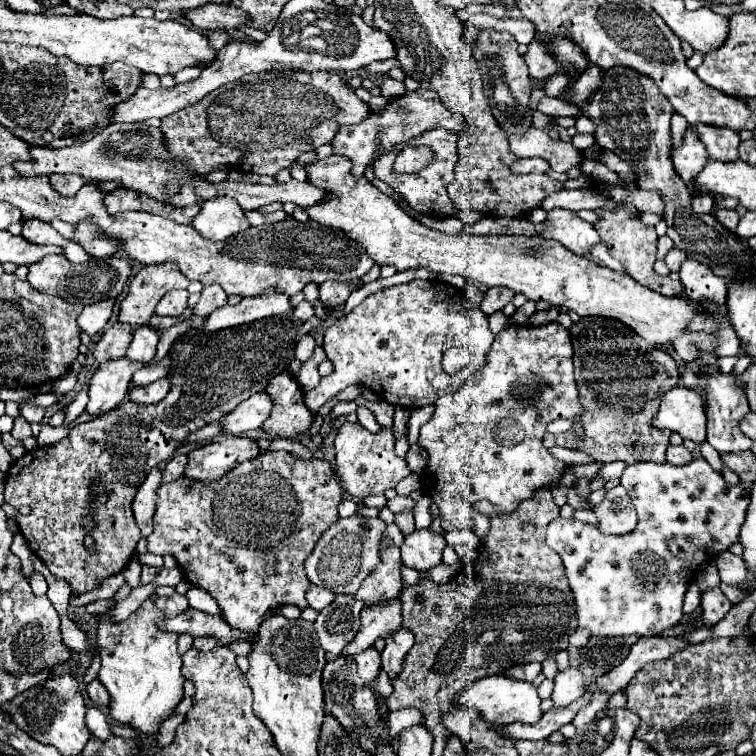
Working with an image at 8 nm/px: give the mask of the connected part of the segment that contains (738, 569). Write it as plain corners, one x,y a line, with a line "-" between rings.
721,552
721,554
717,554
715,564
717,564
717,568
719,568
721,582
725,582
725,584
737,586
737,584
743,584
743,582
747,580
747,576
749,576
743,558
741,558
741,556
733,556
731,552

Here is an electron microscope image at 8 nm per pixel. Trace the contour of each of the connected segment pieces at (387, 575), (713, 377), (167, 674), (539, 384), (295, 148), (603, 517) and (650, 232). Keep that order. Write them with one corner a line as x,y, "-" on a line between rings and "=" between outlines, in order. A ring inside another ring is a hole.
389,524
383,532
379,544
379,558
381,562
371,570
371,576
363,580
361,588
353,594
353,598
361,600
365,608
371,608
379,602
393,600
403,590
401,580
401,556
399,546
403,542
403,534
395,524
=
691,362
685,366
685,372
681,376
681,384
687,388
697,388
697,386
705,386
705,400
707,400
707,442
721,454
727,452
743,452
751,448
751,440
747,436
743,436
743,432
739,430
739,420
743,420
743,416
747,416
747,412
751,412
749,404
747,404
747,396
743,386
737,382
739,378
735,374
707,374
703,370
699,370
699,362
=
145,600
143,606
127,620
115,624
107,618
99,620
97,648
101,656
99,680
109,692
109,716
115,722
131,726
143,734
157,734
159,722
169,718
177,704
183,700
183,674
181,656
177,654
177,636
163,632
155,626
157,620
165,618
163,612
=
551,322
551,324
545,324
545,326
509,326
507,330
499,332
495,342
491,344
489,352
487,352
487,362
481,370
473,372
465,382
463,386
453,392
453,394
447,394
447,396
441,396
437,402
435,402
435,414
433,418
421,428
421,436
419,436
419,444
427,450
429,454
429,462
427,462
427,468
423,470
423,490
431,496
431,500
437,504
437,508
441,510
441,526
445,532
451,532
451,530
463,530
463,528
469,528
473,524
473,514
471,514
471,508
477,500
489,500
493,502
497,508
505,510
505,512
513,512
523,500
531,498
537,490
545,488
547,484
551,484
551,480
555,478
561,478
561,474
565,472
565,462
561,460
555,460
551,456
551,452
543,446
543,434
547,432
547,424
557,420
557,418
577,418
583,414
583,406
579,402
579,392
577,392
577,384
575,384
575,378
573,378
573,346
571,346
571,334
567,328
563,328
559,322
=
261,72
261,74
249,74
247,78
241,78
237,82
225,84
225,86
209,92
201,102
197,102
193,106
187,106
185,110
179,110
177,114
171,114
171,116
163,118
161,132
165,136
165,144
167,144
167,150
171,152
173,160
187,160
189,170
193,170
195,174
209,174
217,166
235,166
241,172
273,176
279,170
291,166
303,152
309,152
309,150
315,150
315,148
319,148
323,144
329,144
333,140
339,124
357,124
357,122
365,120
369,114
371,114
369,106
365,102
361,102
349,86
345,86
345,80
341,76
337,76
333,72
=
621,484
607,490
605,500
593,506
593,512
597,514
597,528
603,534
627,534
637,526
635,506
=
617,204
615,212
607,212
607,210
597,210
597,214
601,214
601,222
595,224
599,236
607,242
609,252
613,258
617,258
621,262
621,266
625,268
625,272
635,278
641,286
647,286
663,296
679,296
683,292
683,284
681,280
671,280
671,278
663,278
653,270
655,264
655,252
657,252
657,234
653,226
645,226
637,214
635,208
631,204

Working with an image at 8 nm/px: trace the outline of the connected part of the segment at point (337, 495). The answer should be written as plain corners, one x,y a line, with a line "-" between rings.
267,452
233,468
219,482
203,484
179,478
157,490
157,508
153,516
153,534
147,538
151,554
175,556
185,580
207,590
219,604
223,618
241,632
257,632
263,614
285,604
307,608
305,592
309,578
303,562
313,552
319,536
339,520
337,506
345,492
325,458
295,458
289,452

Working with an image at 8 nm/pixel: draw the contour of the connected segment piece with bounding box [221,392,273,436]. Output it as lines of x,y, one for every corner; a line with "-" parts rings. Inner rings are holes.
257,392
255,396
251,396
243,404
239,404
233,412
229,412
227,416
221,418
223,432
239,436
239,434
259,428
263,424
263,420
269,418
271,406
273,404
271,404
271,398
267,396
267,392

